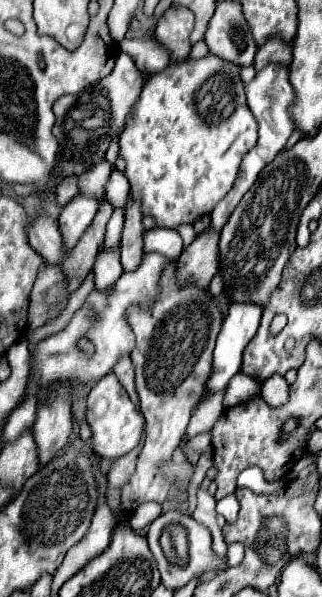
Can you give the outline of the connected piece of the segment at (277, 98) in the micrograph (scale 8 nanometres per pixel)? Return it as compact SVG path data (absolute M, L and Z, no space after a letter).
M268 62L262 70L256 72L254 80L244 86L244 92L246 92L246 100L248 100L250 112L254 114L254 118L258 122L258 142L244 156L242 166L240 166L240 174L236 178L234 188L224 196L224 200L210 214L210 218L212 218L210 224L212 224L214 230L220 230L228 222L228 216L234 212L234 208L240 202L240 198L244 196L244 192L248 192L248 188L252 188L252 184L256 182L260 170L274 160L274 156L286 146L290 134L296 130L296 122L290 116L290 106L294 104L294 88L292 88L292 84L288 80L288 66L282 66L282 64L276 64L276 62Z

